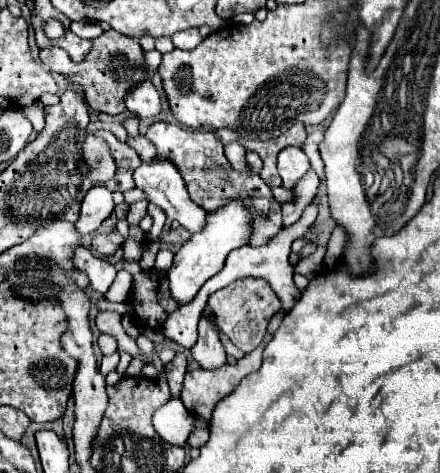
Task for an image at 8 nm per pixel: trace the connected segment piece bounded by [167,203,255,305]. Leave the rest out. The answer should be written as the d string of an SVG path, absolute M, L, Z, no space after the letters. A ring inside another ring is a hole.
M229 203L225 207L221 207L215 213L209 213L209 223L205 225L205 229L199 235L193 235L177 253L173 259L173 265L167 273L167 281L169 281L169 293L171 299L177 305L185 305L191 303L197 295L197 291L201 289L201 285L211 279L219 269L223 269L223 263L227 259L227 255L237 249L247 245L249 241L249 223L251 223L251 215L255 213L255 209L245 207L243 203Z

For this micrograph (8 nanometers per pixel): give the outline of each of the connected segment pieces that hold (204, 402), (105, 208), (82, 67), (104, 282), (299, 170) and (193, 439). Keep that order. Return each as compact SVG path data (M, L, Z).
M265 336L261 344L239 359L235 365L223 365L215 371L207 371L207 369L193 369L193 371L187 371L185 373L185 383L183 383L183 393L181 393L181 401L185 403L185 407L193 413L193 415L199 415L203 417L205 421L211 421L211 413L213 413L213 407L217 403L217 399L223 399L227 393L231 393L231 389L235 389L239 385L239 381L249 375L249 373L255 373L259 367L261 367L263 360L263 350L270 341L271 336Z
M103 185L91 187L91 191L87 191L87 195L81 203L81 213L79 213L79 221L75 223L75 229L81 235L93 233L111 215L113 207L115 205L111 199L111 191L107 187L103 187Z
M115 29L103 31L99 37L95 37L91 51L85 55L85 59L81 63L73 63L67 57L67 53L59 47L41 49L39 59L49 67L49 71L71 77L71 81L79 85L79 89L91 109L95 109L99 113L109 113L109 115L123 113L125 111L125 103L123 103L125 93L131 87L135 87L137 83L147 79L147 75L143 71L141 45L137 43L137 39L127 37L127 35L119 35Z
M79 245L75 249L73 263L75 263L75 267L83 269L89 275L91 289L101 293L101 295L107 293L107 289L111 287L111 283L113 283L113 279L117 275L113 263L107 257L97 257L89 249L85 249L83 245Z
M287 147L279 153L279 175L283 179L285 189L293 189L295 183L305 175L309 169L309 159L303 151L293 151L293 147Z
M197 427L189 437L189 447L201 447L207 439L209 439L209 429L207 427Z

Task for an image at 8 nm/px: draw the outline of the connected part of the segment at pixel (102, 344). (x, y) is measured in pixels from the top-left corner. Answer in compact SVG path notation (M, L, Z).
M101 334L97 343L104 356L113 354L118 348L116 339L106 334Z

